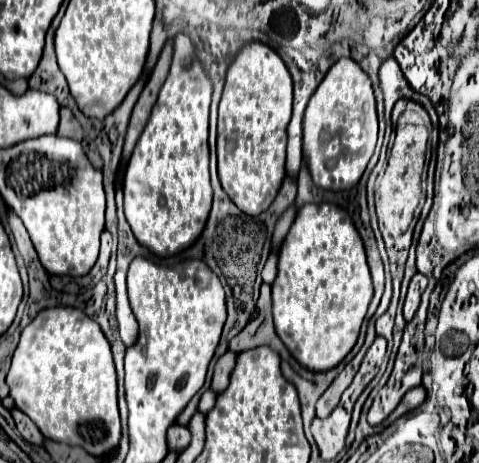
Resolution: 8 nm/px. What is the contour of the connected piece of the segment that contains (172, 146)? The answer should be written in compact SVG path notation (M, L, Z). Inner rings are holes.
M186 35L174 39L170 73L150 119L136 141L124 175L124 211L136 241L158 257L192 247L204 231L212 207L208 171L208 107L212 83Z

